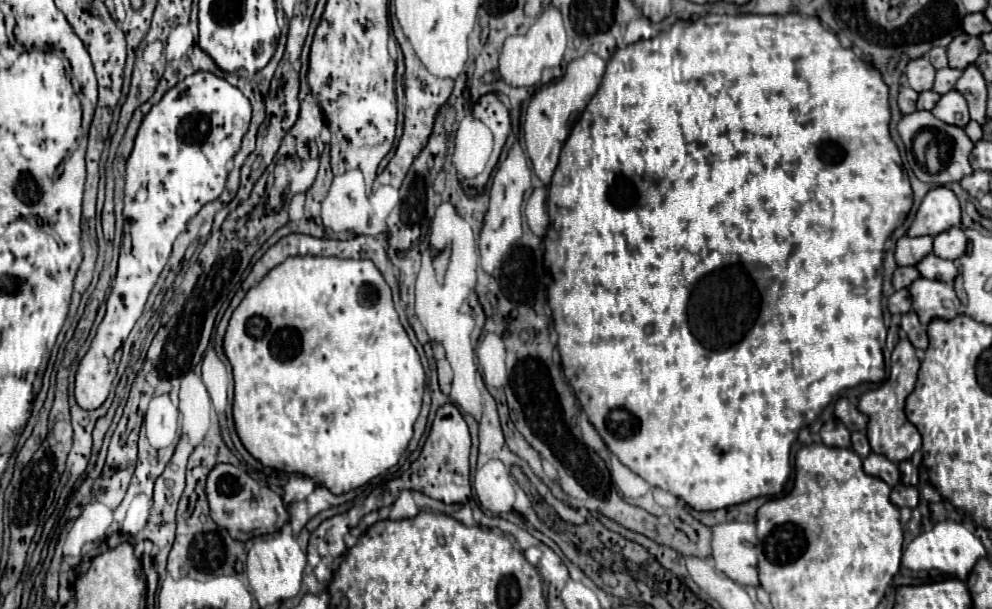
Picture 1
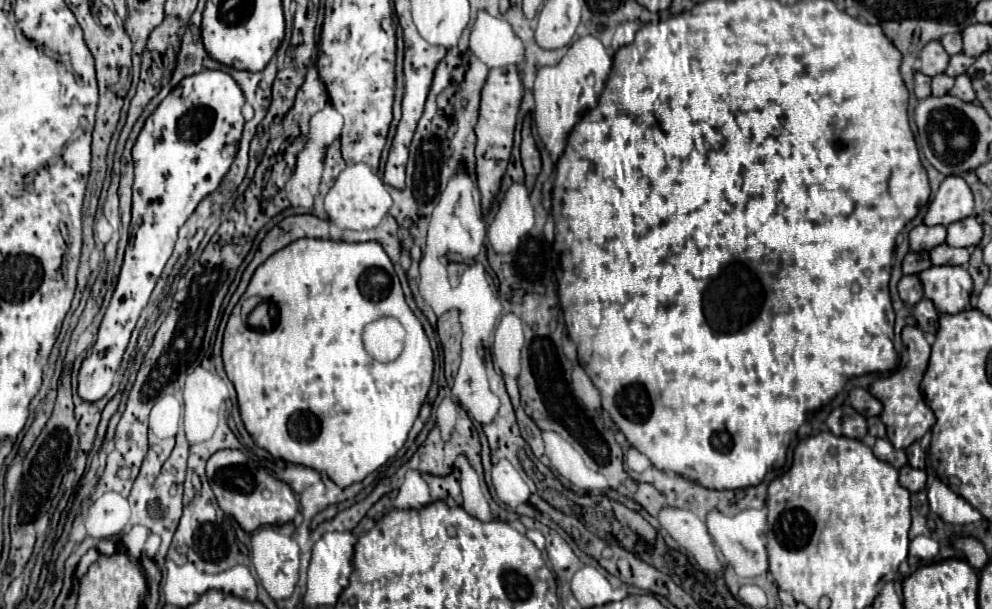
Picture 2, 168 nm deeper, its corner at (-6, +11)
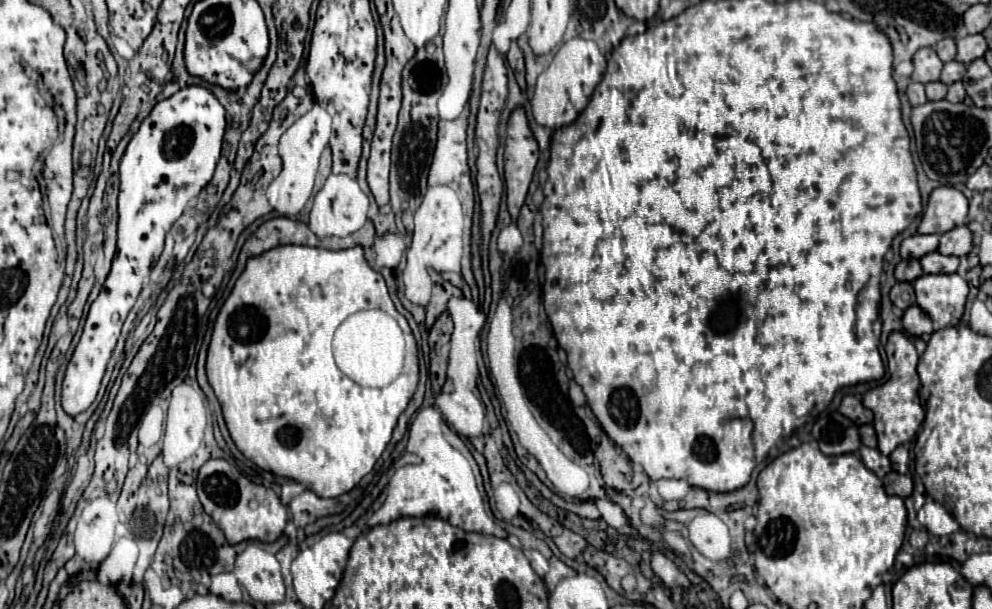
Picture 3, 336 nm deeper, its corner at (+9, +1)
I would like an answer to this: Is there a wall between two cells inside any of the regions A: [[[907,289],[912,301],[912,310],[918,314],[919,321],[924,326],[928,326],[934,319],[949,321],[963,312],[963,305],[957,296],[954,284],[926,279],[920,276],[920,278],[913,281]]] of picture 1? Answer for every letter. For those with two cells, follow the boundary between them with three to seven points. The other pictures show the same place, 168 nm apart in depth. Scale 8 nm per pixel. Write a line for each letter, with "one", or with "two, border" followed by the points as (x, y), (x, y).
A: one

